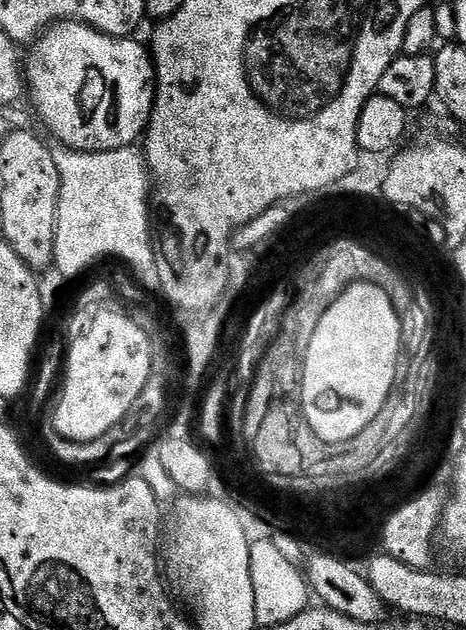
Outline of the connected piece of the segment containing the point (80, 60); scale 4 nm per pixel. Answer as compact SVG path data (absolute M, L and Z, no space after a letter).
M61 20L48 27L39 38L31 43L32 51L26 54L26 61L22 69L26 79L26 90L32 94L32 102L36 105L36 114L44 121L44 126L57 138L61 147L69 150L110 150L120 149L123 146L130 146L141 141L142 135L148 129L148 122L152 118L152 105L156 102L156 70L152 67L152 60L147 49L144 50L136 43L135 37L115 38L109 34L88 26L85 22L74 22Z

